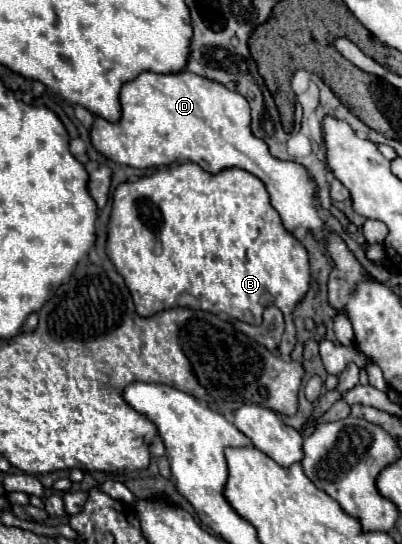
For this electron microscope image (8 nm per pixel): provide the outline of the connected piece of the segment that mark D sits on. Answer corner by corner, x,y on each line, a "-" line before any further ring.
146,70
122,86
120,106
122,116
118,122
96,116
90,128
94,148
106,158
132,168
152,168
186,162
190,156
198,160
196,156
200,156
200,166
212,174
232,166
248,170
264,182
272,206
290,232
302,226
314,236
324,234
322,220
314,208
314,182
308,178
306,168
274,158
266,142
252,136
250,108
238,92
188,70
174,74

